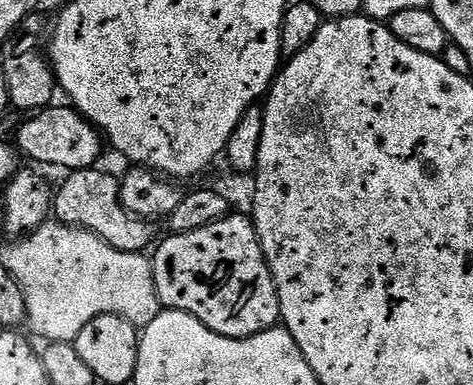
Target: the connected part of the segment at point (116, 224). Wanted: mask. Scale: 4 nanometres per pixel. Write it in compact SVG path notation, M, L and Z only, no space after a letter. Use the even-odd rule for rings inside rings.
M92 167L69 172L61 188L59 184L56 189L52 215L62 224L94 232L96 236L103 238L103 242L115 246L115 250L144 253L145 247L154 243L154 225L150 221L142 220L140 216L132 216L122 206L121 186L116 175L113 177L109 172L97 171L96 167Z

